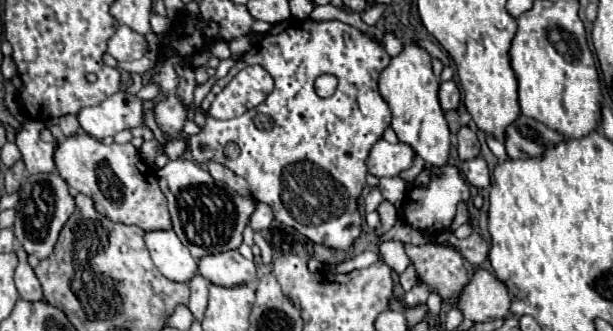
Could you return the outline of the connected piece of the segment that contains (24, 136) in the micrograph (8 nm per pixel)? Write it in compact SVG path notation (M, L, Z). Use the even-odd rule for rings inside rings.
M27 121L17 135L17 147L23 155L25 167L29 173L53 173L55 163L53 163L53 153L57 149L57 141L53 143L43 143L39 139L43 125L37 121Z

